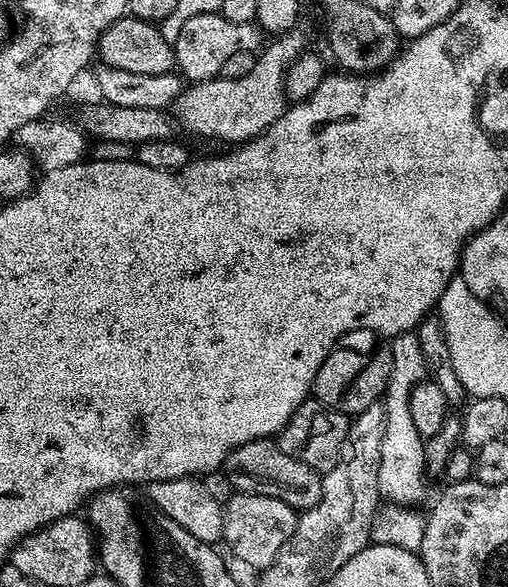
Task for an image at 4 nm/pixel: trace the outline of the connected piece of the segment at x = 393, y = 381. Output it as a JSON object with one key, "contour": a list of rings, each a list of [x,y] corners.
{"contour":[[[416,332],[395,335],[391,339],[394,368],[390,368],[388,389],[382,399],[385,409],[386,428],[382,432],[382,456],[378,464],[378,484],[380,493],[389,503],[398,506],[415,507],[424,498],[424,444],[426,439],[414,428],[410,416],[410,396],[414,388],[425,381],[430,366],[424,359],[422,344]]]}

